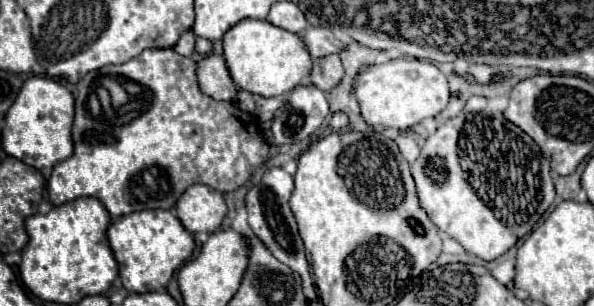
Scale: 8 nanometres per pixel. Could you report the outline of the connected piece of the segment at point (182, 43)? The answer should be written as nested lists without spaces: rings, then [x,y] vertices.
[[[186,30],[182,36],[180,36],[180,40],[176,42],[176,46],[172,48],[174,52],[178,52],[178,54],[182,54],[182,56],[190,56],[192,52],[194,52],[194,32],[192,30]]]

